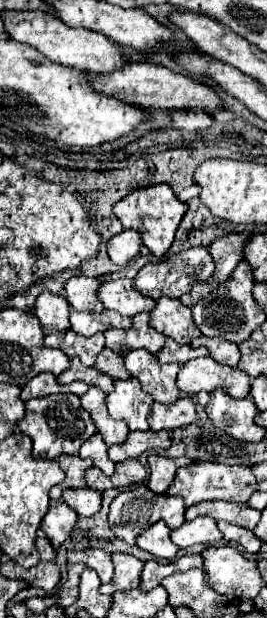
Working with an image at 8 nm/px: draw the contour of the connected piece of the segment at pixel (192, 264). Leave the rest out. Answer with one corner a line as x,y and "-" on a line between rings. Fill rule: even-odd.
193,247
193,249
181,251
173,257
167,257
159,263
147,263
135,277
135,289
151,299
159,299
163,295
165,297
181,297
181,295
189,293
197,281
211,279
213,271
215,271
215,263
213,263
209,249
207,247

